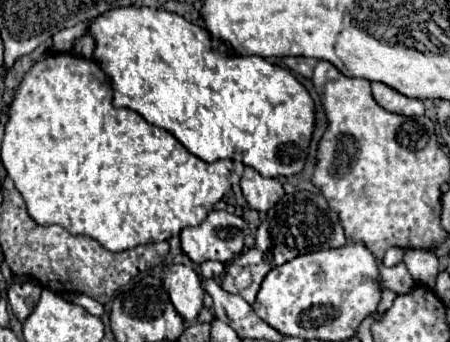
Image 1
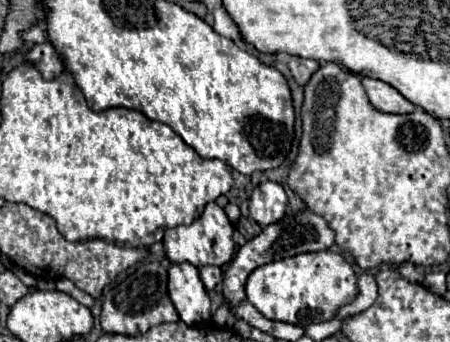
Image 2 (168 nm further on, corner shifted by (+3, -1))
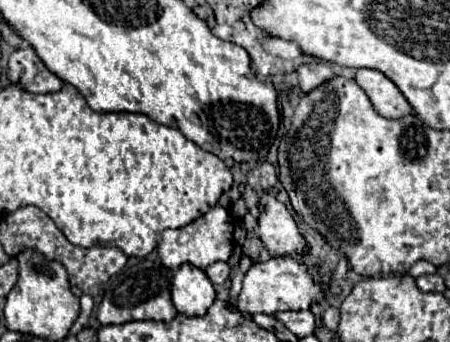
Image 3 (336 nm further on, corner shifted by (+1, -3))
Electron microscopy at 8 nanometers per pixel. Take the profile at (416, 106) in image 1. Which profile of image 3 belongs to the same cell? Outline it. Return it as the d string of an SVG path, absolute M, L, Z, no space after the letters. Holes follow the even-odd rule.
M360 68L360 70L356 70L354 80L368 94L370 102L374 104L374 108L380 116L398 120L398 118L412 114L412 106L408 104L404 94L382 72L372 70L372 68Z

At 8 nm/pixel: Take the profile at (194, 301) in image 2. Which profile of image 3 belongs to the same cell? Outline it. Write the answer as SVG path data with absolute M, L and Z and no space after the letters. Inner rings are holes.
M182 264L172 278L171 297L178 312L186 316L202 316L216 300L216 292L204 270L192 264Z

